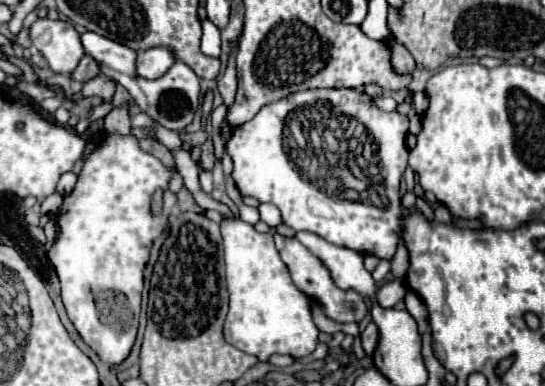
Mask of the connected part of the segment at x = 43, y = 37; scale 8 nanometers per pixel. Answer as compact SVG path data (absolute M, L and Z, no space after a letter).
M39 18L31 24L29 38L57 74L71 74L85 54L79 34L69 22Z

